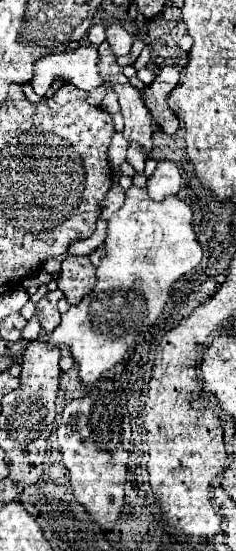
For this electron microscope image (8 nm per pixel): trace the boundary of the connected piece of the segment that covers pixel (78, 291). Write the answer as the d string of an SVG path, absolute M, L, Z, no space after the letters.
M66 256L62 260L62 272L58 288L64 292L70 304L78 304L96 286L96 268L88 256Z

